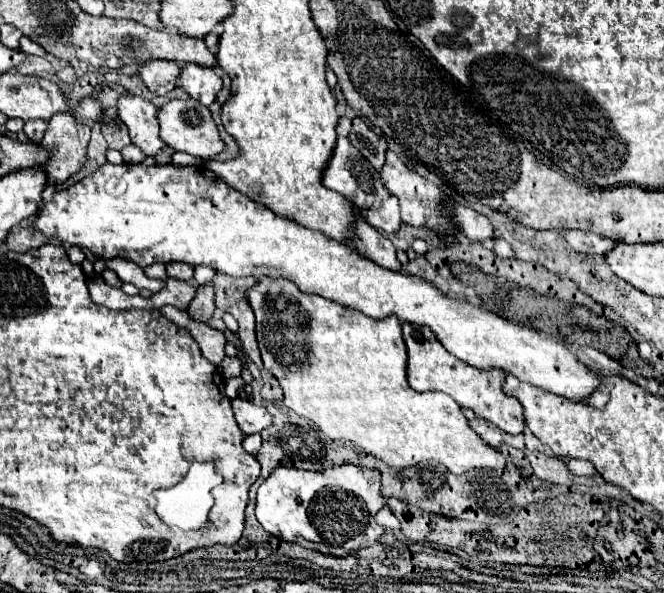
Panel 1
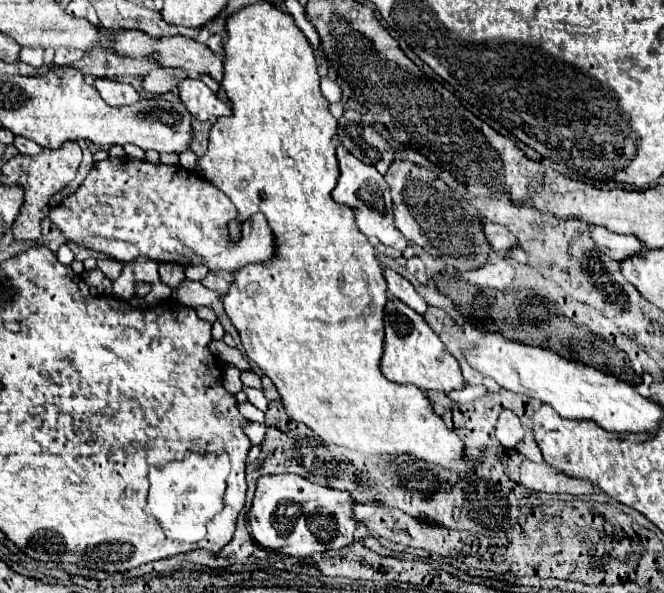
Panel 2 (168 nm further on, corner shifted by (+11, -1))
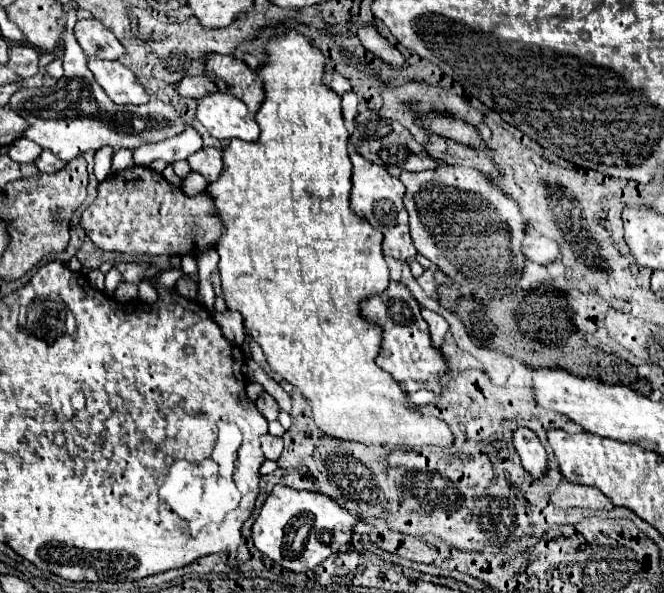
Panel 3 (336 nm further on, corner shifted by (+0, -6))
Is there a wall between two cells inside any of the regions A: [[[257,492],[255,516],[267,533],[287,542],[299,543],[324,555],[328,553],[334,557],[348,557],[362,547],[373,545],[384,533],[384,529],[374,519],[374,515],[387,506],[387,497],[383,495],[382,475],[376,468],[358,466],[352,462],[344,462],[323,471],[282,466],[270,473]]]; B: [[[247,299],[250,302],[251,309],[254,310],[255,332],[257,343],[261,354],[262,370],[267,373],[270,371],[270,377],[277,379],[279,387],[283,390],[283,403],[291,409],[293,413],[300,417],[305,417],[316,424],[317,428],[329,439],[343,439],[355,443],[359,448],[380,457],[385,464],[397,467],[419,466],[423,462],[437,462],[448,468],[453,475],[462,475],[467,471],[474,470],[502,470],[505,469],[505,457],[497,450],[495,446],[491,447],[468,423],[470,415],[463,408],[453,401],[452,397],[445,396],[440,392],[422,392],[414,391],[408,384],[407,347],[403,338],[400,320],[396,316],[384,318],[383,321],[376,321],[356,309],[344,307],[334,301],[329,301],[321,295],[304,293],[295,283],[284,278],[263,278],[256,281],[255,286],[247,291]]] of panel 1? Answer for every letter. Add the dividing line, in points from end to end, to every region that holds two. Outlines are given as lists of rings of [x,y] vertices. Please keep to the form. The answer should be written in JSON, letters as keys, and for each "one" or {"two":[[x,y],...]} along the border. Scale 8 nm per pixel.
{"A":"one","B":"one"}

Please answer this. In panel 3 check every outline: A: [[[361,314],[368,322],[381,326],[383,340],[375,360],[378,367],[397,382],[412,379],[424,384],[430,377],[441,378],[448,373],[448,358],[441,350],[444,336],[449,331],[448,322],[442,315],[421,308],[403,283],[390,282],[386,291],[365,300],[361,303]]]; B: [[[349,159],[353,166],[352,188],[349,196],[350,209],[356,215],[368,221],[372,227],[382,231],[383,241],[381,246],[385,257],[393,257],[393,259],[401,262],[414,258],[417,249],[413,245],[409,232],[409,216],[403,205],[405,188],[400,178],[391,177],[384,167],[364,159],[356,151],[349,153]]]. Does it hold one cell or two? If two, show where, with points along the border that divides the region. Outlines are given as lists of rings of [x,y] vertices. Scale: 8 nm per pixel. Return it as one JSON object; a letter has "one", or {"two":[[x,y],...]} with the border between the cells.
{"A":{"two":[[421,308],[420,313],[428,326],[432,344],[440,348]]},"B":"one"}

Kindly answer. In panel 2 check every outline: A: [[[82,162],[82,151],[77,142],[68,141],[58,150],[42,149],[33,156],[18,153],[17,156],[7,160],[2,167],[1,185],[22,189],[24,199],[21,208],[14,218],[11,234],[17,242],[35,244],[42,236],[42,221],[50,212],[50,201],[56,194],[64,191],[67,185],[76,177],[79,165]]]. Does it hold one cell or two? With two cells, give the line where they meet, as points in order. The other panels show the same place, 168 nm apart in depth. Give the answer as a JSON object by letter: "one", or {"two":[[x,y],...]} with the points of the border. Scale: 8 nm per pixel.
{"A":"one"}

